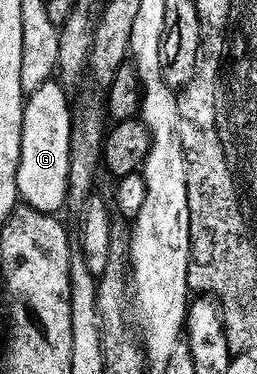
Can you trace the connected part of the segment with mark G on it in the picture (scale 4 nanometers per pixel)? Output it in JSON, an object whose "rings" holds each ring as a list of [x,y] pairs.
{"rings":[[[49,81],[27,96],[22,129],[22,161],[18,169],[18,189],[27,206],[47,215],[60,213],[68,203],[70,177],[70,149],[74,107],[68,104],[64,87]]]}

